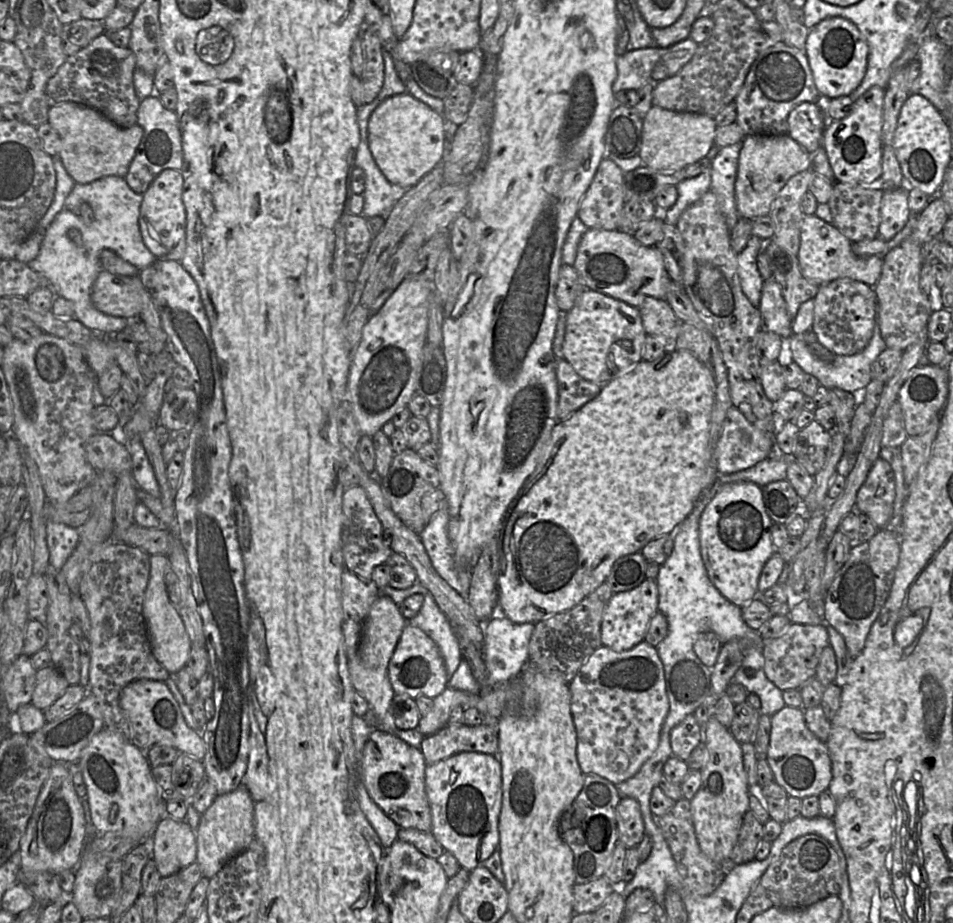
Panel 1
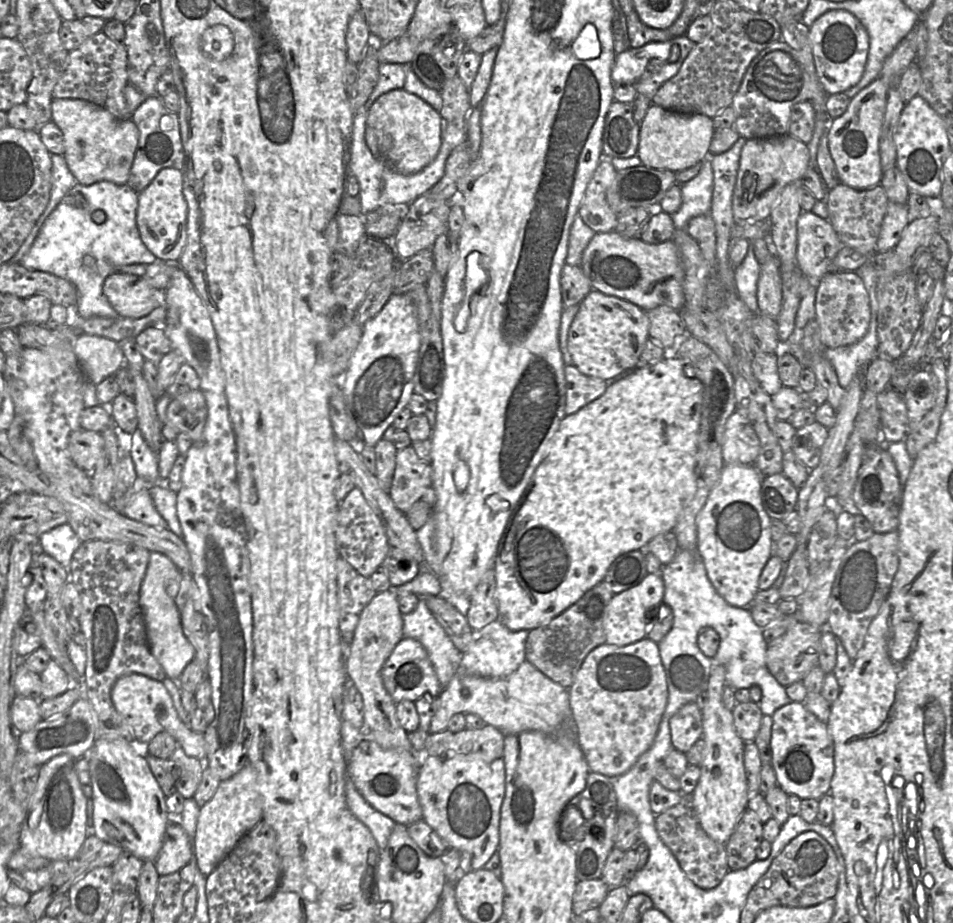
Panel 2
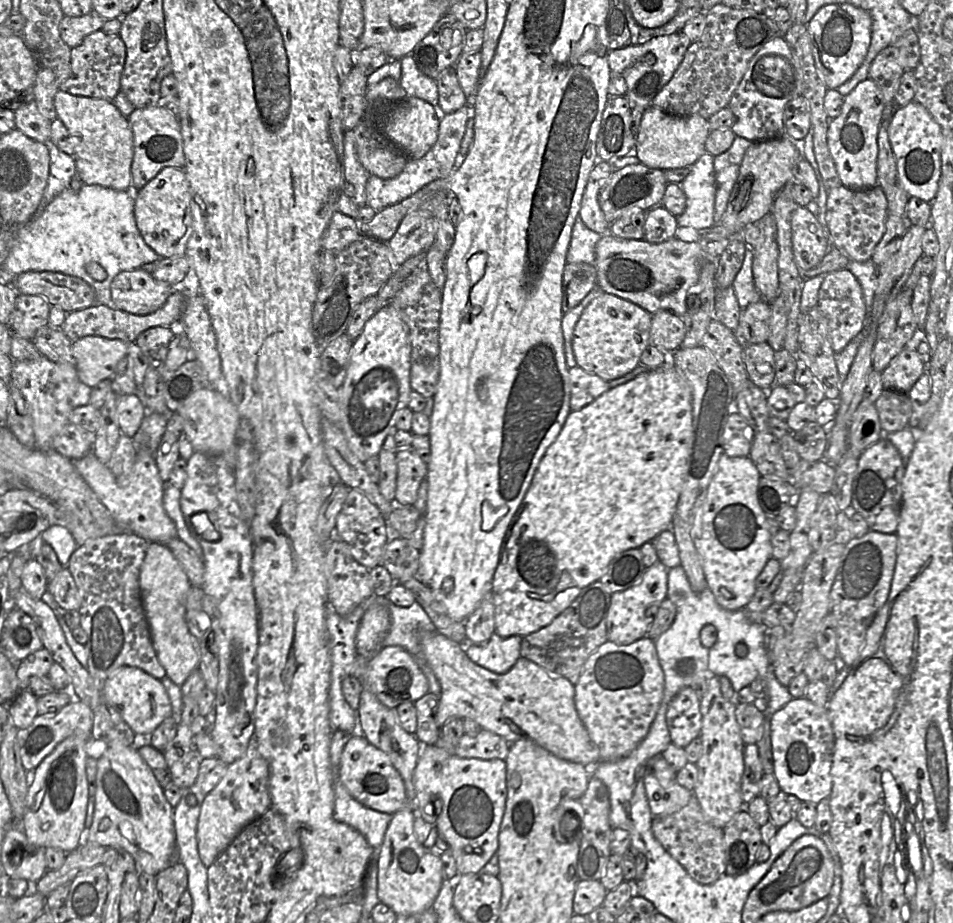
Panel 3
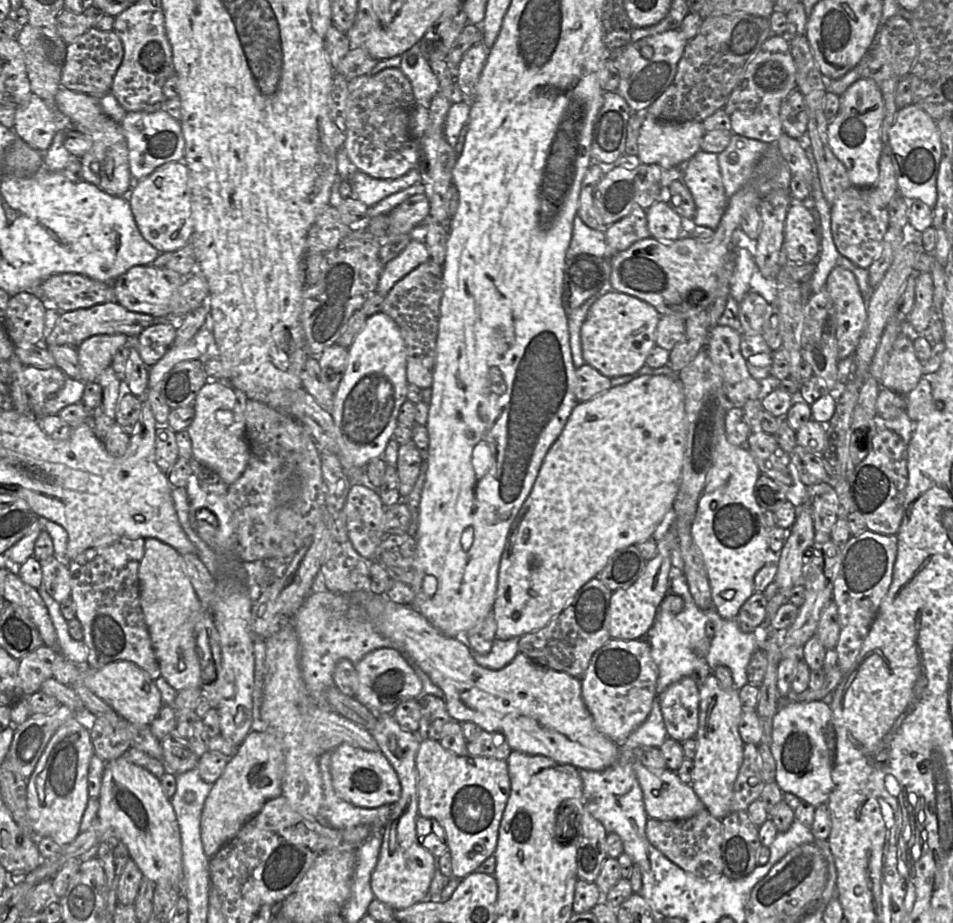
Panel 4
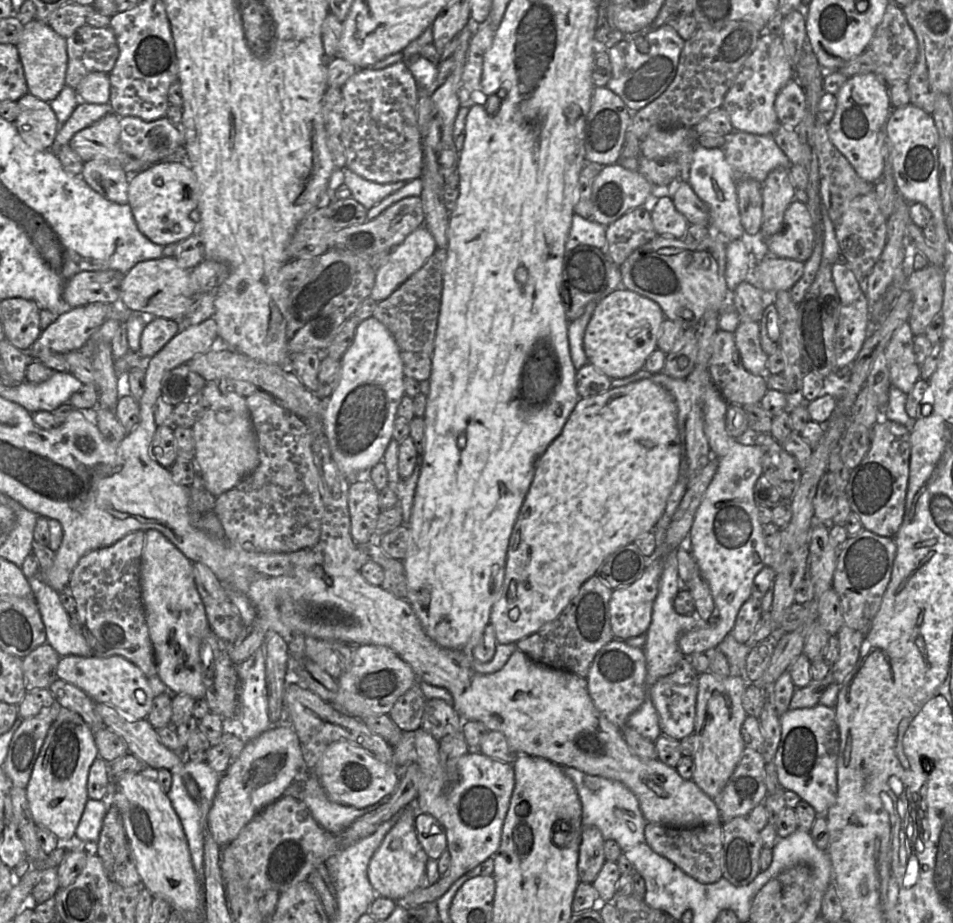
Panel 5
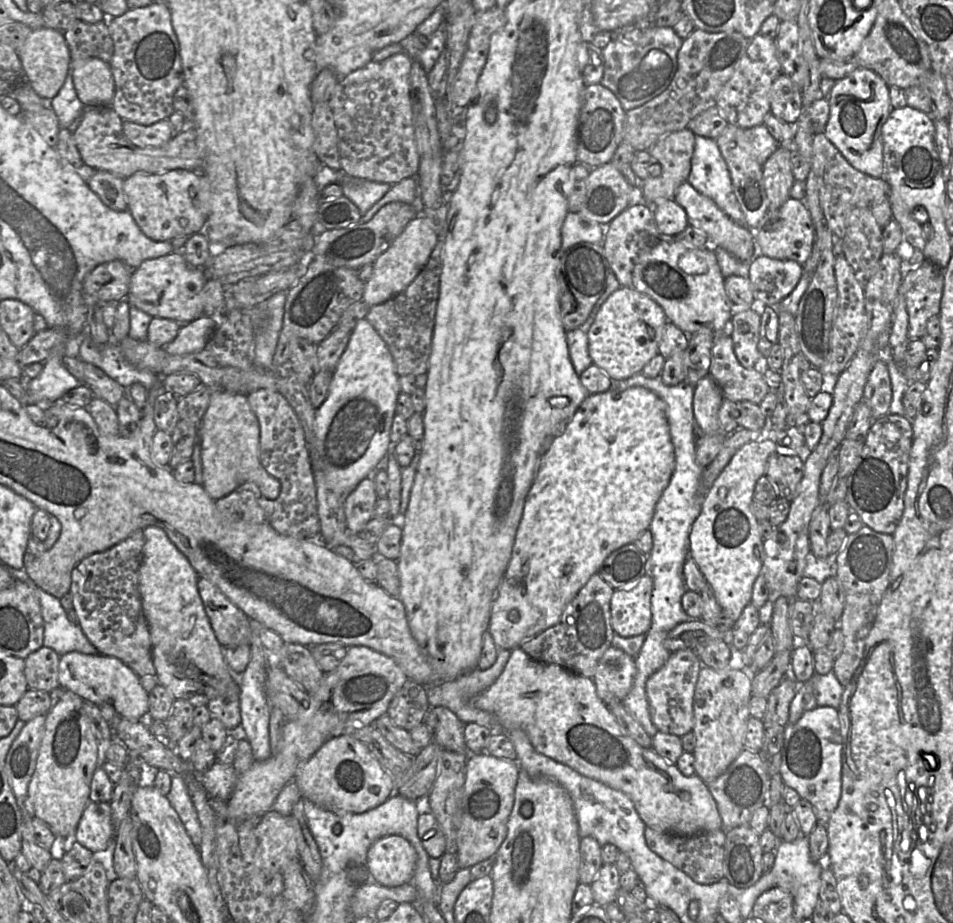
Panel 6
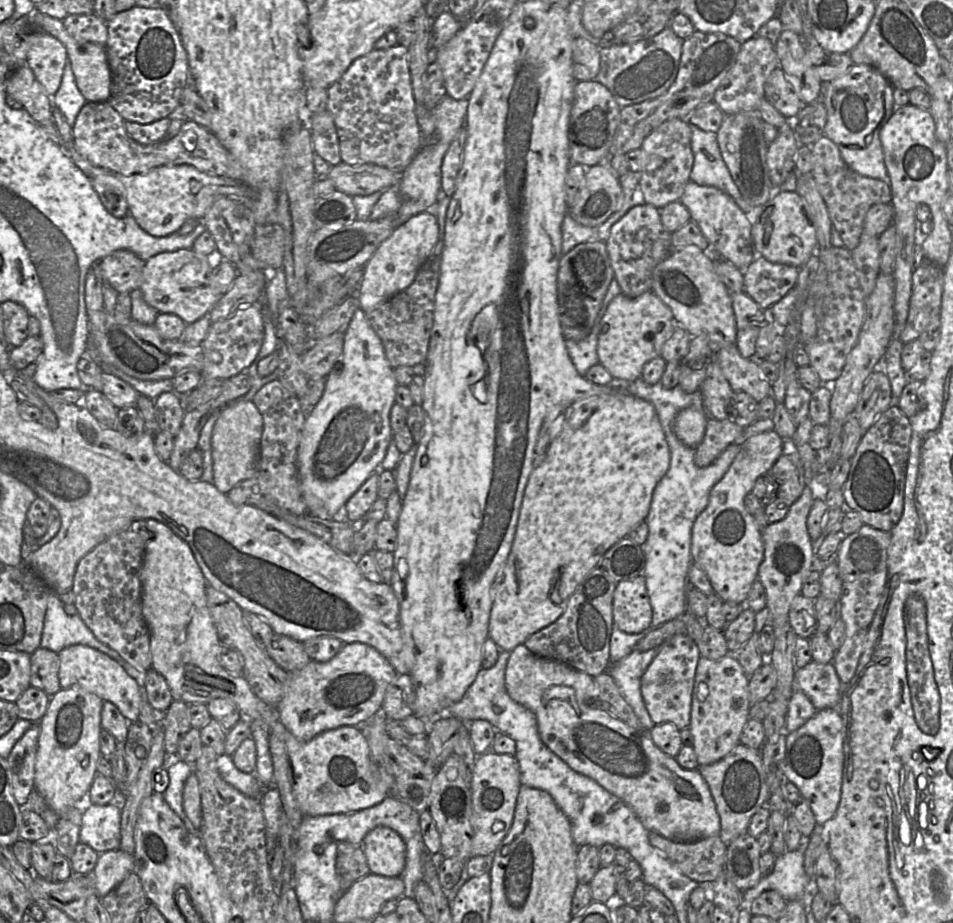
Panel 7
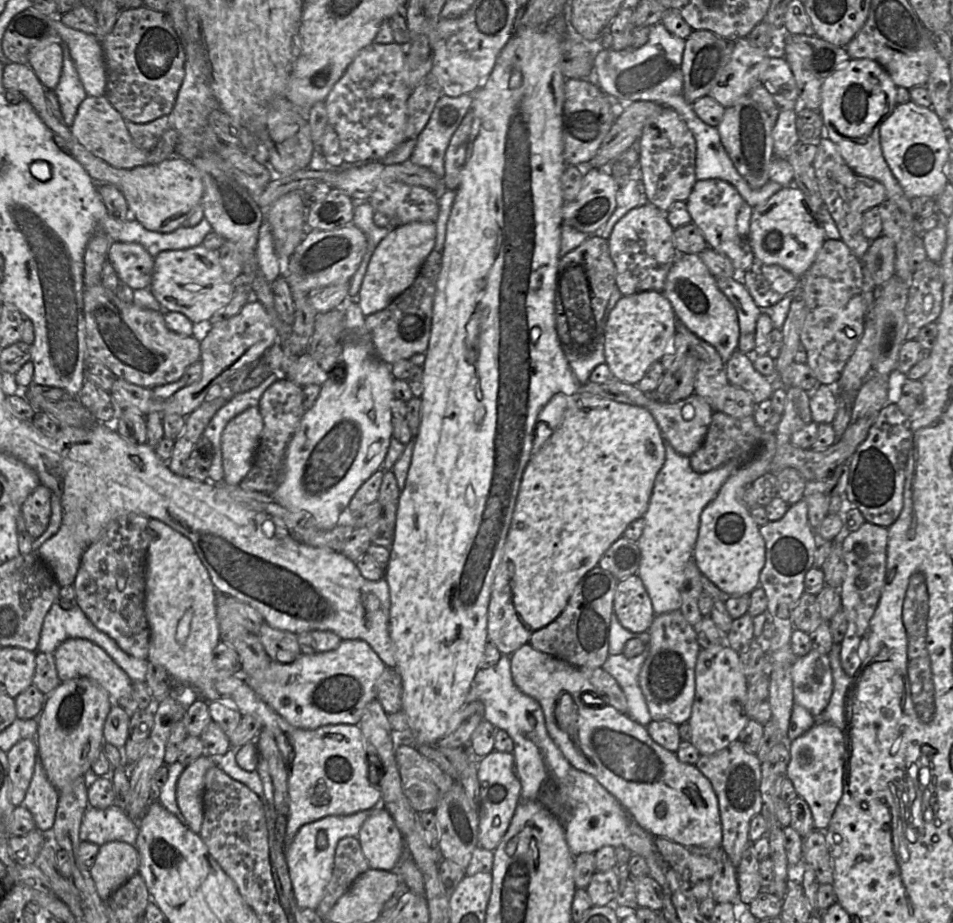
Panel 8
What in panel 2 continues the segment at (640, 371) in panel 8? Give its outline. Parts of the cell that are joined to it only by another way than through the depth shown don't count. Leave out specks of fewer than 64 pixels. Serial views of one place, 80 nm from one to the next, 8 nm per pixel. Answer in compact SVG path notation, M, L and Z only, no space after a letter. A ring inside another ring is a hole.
M592 289L579 304L568 332L568 350L573 365L584 375L608 380L625 370L634 368L641 362L640 356L649 339L649 318L646 311L637 305L618 298L609 296Z

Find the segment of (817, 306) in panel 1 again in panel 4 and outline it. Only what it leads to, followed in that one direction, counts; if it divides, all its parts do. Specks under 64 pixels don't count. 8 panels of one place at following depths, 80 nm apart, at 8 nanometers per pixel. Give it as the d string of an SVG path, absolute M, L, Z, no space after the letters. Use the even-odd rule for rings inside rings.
M836 265L826 285L836 316L836 344L839 360L853 355L865 327L867 306L854 274Z

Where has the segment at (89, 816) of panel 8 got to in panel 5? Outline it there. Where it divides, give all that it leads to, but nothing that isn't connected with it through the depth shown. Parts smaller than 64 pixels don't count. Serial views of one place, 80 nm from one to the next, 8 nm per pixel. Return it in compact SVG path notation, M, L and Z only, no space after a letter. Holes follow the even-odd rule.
M88 799L76 829L76 837L87 845L90 854L96 854L97 843L107 808L101 800Z

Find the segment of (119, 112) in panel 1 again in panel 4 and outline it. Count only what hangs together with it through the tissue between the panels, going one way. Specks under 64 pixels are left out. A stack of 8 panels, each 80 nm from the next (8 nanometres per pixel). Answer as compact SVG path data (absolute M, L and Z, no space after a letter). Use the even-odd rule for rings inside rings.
M96 27L90 28L76 41L67 45L61 87L98 98L102 97L111 91L113 79L123 60L123 55L123 44L114 30L101 31Z

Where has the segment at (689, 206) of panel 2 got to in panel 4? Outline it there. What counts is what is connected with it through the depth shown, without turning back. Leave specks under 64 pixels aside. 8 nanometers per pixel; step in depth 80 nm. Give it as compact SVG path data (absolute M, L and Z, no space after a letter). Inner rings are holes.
M700 149L682 168L681 179L690 190L696 207L692 223L716 229L729 200L722 182L718 154Z

